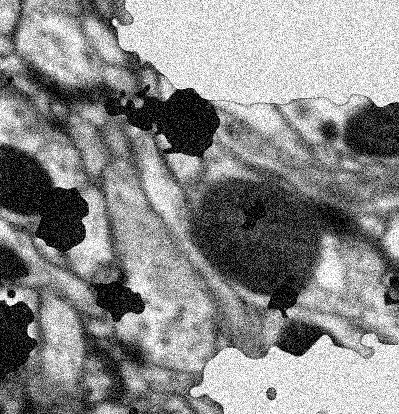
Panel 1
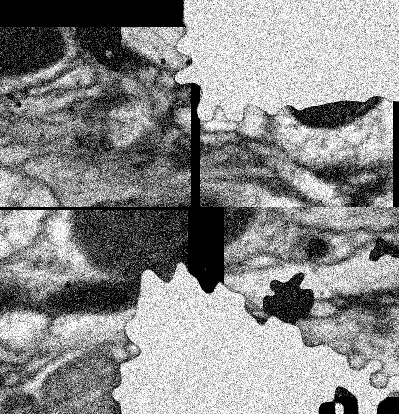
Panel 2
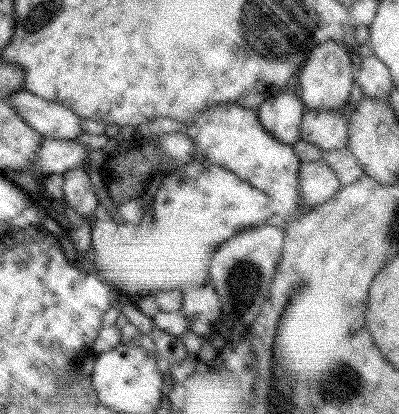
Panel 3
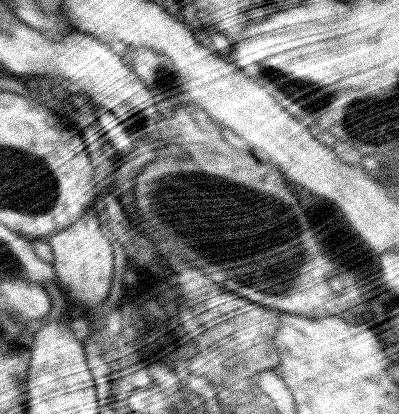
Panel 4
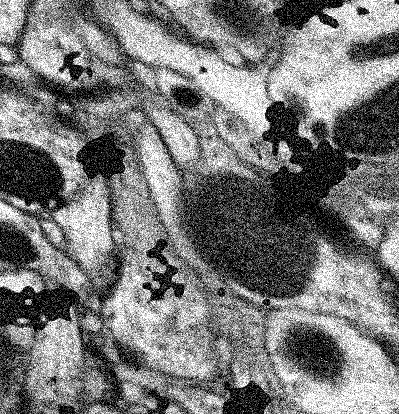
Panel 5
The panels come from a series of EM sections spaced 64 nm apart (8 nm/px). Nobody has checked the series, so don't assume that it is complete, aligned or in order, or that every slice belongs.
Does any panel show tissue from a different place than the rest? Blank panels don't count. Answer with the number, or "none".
3

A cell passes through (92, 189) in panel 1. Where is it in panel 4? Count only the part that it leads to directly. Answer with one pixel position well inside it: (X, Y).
(84, 264)

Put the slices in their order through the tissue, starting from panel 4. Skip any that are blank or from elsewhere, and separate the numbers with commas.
4, 2, 5, 1

